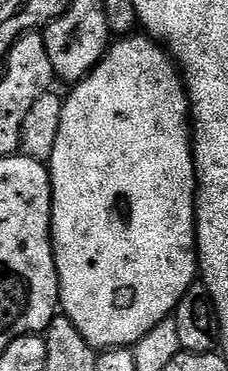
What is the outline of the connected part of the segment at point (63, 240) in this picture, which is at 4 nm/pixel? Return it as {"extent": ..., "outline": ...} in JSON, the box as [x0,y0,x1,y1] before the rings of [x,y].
{"extent":[48,35,198,351],"outline":[[[126,35],[121,39],[115,40],[113,44],[107,48],[106,54],[103,55],[101,61],[95,65],[91,73],[82,78],[73,86],[74,89],[70,94],[65,94],[62,102],[62,114],[60,115],[60,135],[56,135],[56,147],[52,147],[52,155],[48,162],[50,170],[50,186],[54,192],[54,206],[50,209],[50,236],[54,243],[54,262],[56,263],[56,271],[58,272],[58,296],[60,298],[61,312],[76,327],[76,331],[80,331],[80,335],[84,335],[84,339],[95,351],[105,351],[107,349],[124,349],[133,347],[138,341],[144,339],[146,335],[162,320],[169,318],[173,314],[175,307],[180,303],[180,299],[184,299],[184,295],[195,284],[198,272],[198,236],[194,230],[194,206],[198,195],[198,177],[194,174],[194,147],[192,144],[192,122],[190,119],[190,102],[186,100],[186,83],[182,79],[181,72],[167,50],[163,49],[157,41],[149,36]]]}

